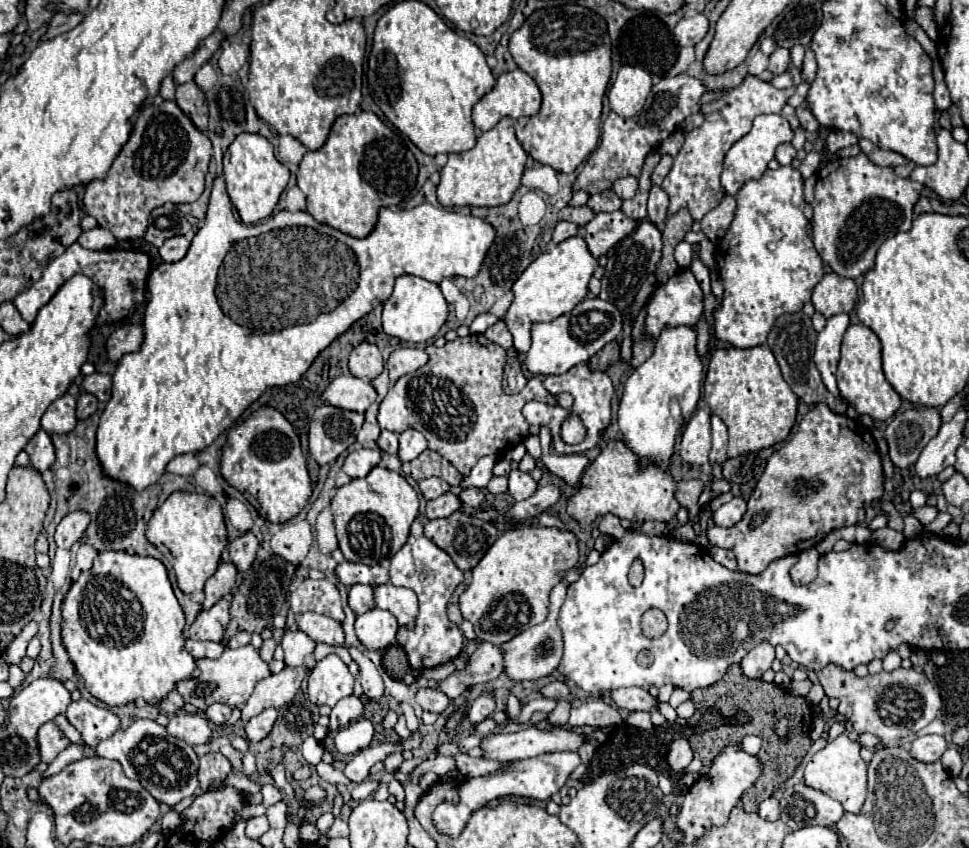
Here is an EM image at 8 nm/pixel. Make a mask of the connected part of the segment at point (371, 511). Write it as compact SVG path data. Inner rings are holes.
M375 466L365 478L351 480L349 484L337 488L329 508L345 560L375 566L395 556L395 552L399 552L399 548L407 542L409 528L419 516L419 498L401 474Z

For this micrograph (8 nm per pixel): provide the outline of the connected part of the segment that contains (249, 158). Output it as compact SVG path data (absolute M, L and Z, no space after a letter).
M243 134L233 140L223 158L223 178L227 192L243 224L255 224L275 210L281 192L289 182L289 168L275 158L275 148L259 134Z

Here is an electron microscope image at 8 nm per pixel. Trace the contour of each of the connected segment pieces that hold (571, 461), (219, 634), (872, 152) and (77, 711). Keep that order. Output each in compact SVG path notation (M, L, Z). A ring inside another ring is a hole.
M541 428L539 432L541 438L542 461L550 472L564 480L569 485L576 485L579 476L583 474L589 464L589 460L584 455L570 454L566 458L554 457L549 452L551 444L551 434L547 428Z
M223 598L209 610L199 612L195 622L189 626L189 638L221 642L227 624L229 624L229 600Z
M859 140L859 146L861 146L861 152L867 154L867 158L871 162L879 164L879 166L891 166L891 168L895 168L895 166L907 164L905 156L901 156L897 152L891 152L891 150L883 150L883 148L879 148L877 144L873 144L869 140Z
M83 698L71 702L65 716L81 732L87 746L97 746L119 730L119 718L109 708L99 708Z

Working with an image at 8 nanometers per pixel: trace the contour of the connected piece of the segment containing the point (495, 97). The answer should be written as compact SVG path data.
M521 68L513 70L513 72L505 72L497 78L497 84L493 86L493 90L489 94L485 94L475 106L473 106L473 124L475 128L479 128L481 132L491 130L501 118L511 116L511 118L523 118L523 116L535 116L541 108L541 92L535 84L535 80L525 74Z

